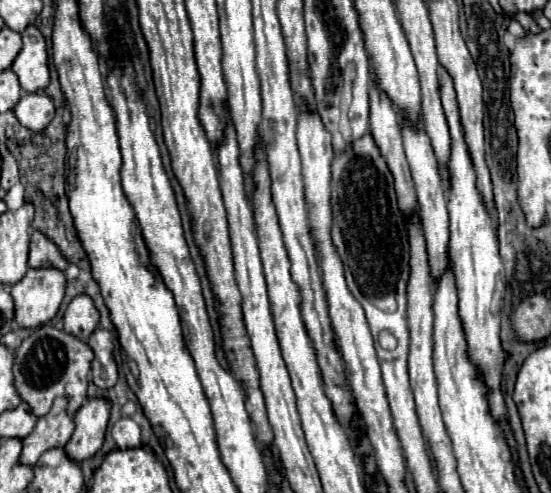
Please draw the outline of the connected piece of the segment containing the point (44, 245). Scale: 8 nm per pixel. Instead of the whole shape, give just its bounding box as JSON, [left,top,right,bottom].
[28,231,68,271]

